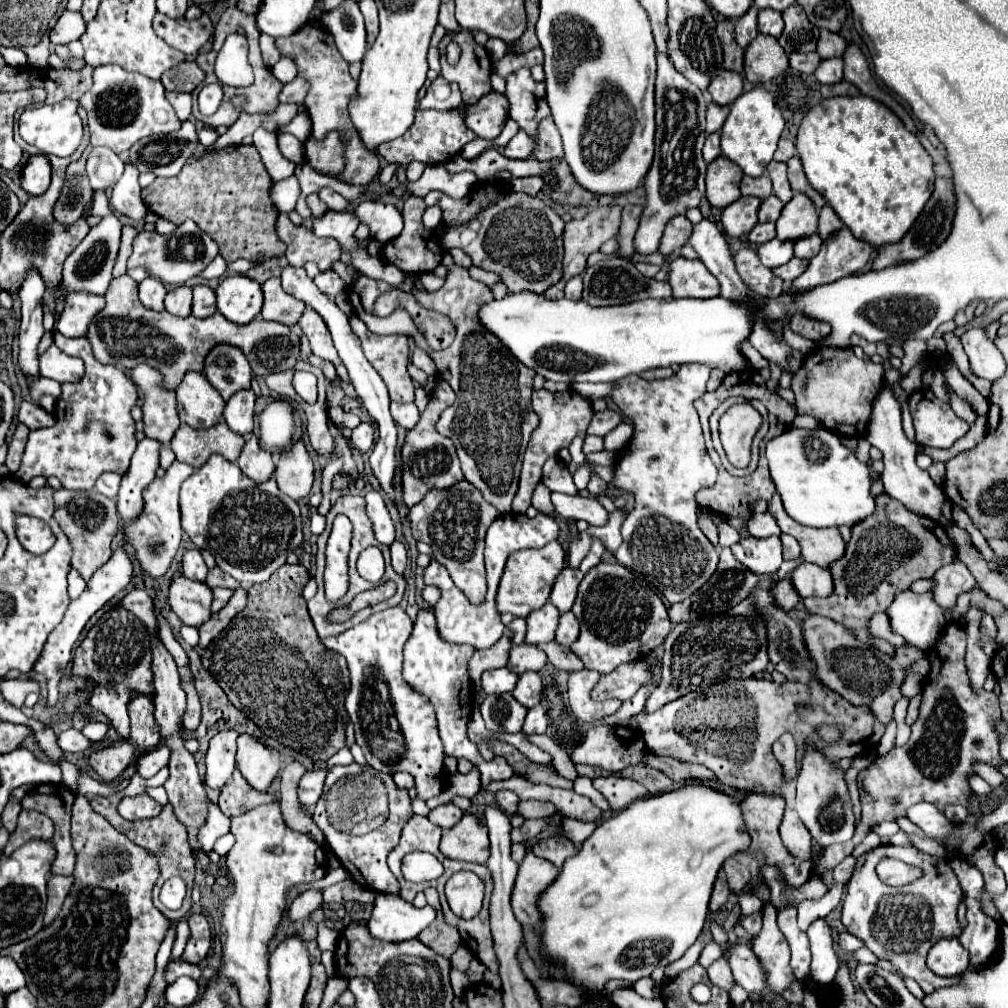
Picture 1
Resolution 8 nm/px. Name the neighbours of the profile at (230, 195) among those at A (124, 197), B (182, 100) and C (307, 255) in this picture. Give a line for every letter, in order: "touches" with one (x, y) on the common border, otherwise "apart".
A: touches (143, 200)
B: apart
C: touches (277, 234)

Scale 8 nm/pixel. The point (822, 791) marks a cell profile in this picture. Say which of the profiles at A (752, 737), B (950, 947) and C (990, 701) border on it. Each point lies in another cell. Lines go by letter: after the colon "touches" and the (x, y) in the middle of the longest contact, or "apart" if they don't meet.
A: touches (799, 816)
B: apart
C: touches (841, 844)

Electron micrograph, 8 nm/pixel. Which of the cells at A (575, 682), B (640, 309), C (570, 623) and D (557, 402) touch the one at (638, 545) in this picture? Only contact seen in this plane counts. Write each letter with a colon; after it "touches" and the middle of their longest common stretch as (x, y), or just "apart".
A: apart
B: touches (606, 381)
C: apart
D: touches (580, 394)

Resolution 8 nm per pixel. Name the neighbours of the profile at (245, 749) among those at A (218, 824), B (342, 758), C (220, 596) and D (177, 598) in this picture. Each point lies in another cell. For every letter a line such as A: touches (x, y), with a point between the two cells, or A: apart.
A: apart
B: apart
C: apart
D: apart

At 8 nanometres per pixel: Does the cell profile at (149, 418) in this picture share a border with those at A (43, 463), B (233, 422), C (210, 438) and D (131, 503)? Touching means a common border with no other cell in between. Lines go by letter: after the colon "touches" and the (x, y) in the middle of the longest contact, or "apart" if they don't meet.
A: touches (133, 381)
B: apart
C: touches (174, 433)
D: touches (154, 440)

